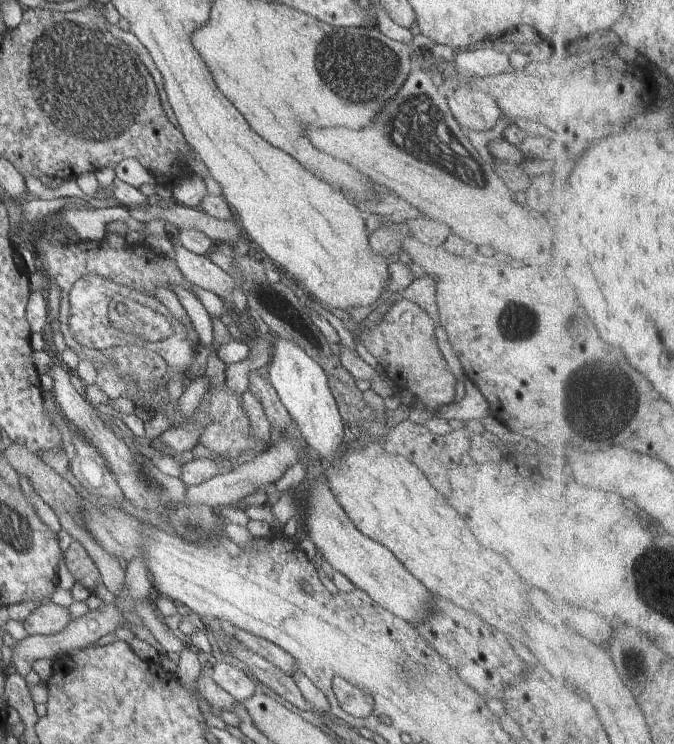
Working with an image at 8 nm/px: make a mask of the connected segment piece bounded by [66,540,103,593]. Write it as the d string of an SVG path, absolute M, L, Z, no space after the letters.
M73 540L68 547L66 566L75 580L84 584L91 593L100 582L103 582L98 567L92 562L92 558L88 556L88 552L84 550L84 546L78 540Z

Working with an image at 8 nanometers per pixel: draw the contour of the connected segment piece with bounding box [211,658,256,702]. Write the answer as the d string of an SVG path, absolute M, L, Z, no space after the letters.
M224 659L214 660L212 676L218 686L231 694L236 701L242 702L256 692L254 682L246 676L236 663L227 663Z

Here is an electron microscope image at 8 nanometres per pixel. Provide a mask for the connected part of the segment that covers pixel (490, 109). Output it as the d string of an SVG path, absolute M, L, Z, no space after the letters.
M468 84L456 88L447 105L458 124L478 132L491 129L502 118L496 99Z

